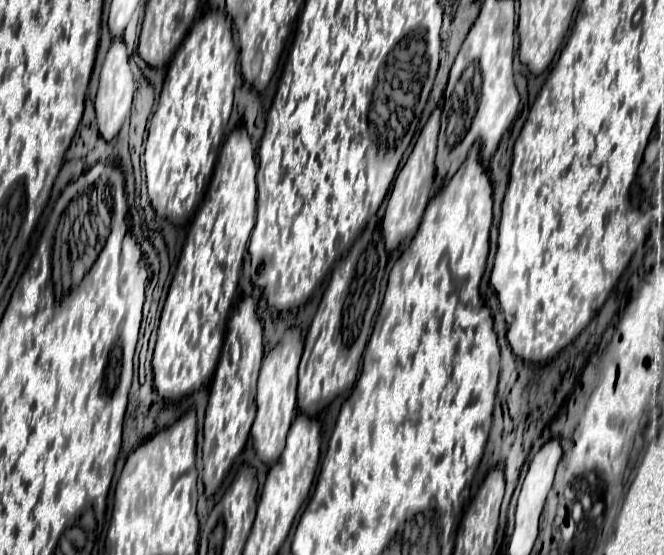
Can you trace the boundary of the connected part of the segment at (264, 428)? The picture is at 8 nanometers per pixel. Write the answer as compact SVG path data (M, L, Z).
M288 329L282 341L264 355L260 377L258 377L258 393L256 405L258 415L252 425L252 445L262 463L276 463L284 451L288 429L296 417L296 385L298 385L298 363L302 357L302 335L298 329Z

